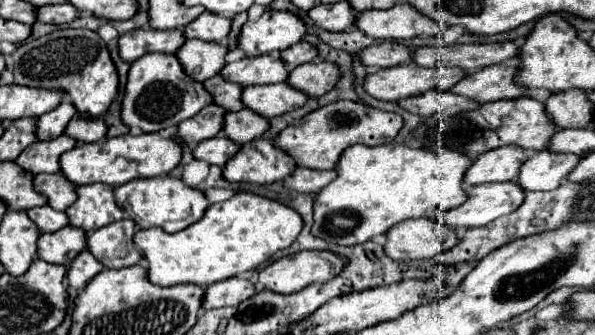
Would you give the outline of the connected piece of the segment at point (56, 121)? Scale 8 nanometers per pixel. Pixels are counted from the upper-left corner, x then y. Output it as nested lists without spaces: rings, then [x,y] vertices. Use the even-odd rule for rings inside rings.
[[[61,102],[55,110],[43,114],[37,120],[37,128],[35,128],[37,140],[51,140],[61,136],[73,114],[75,114],[75,106],[71,106],[71,102]]]

